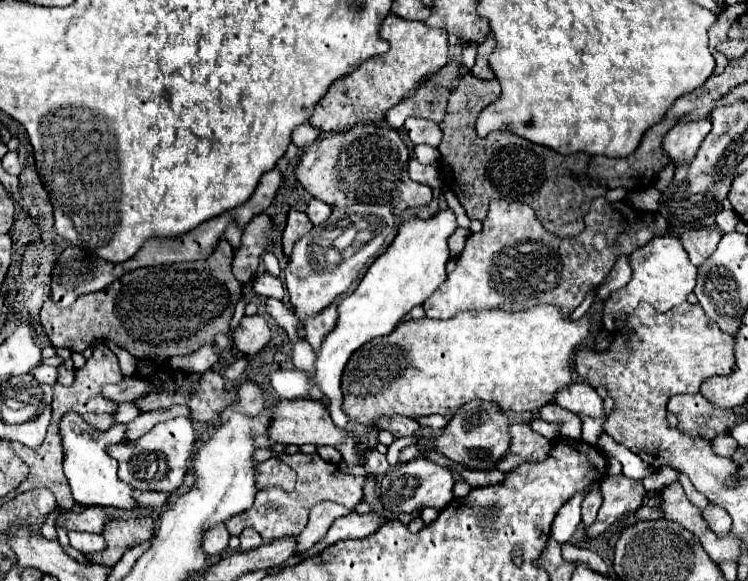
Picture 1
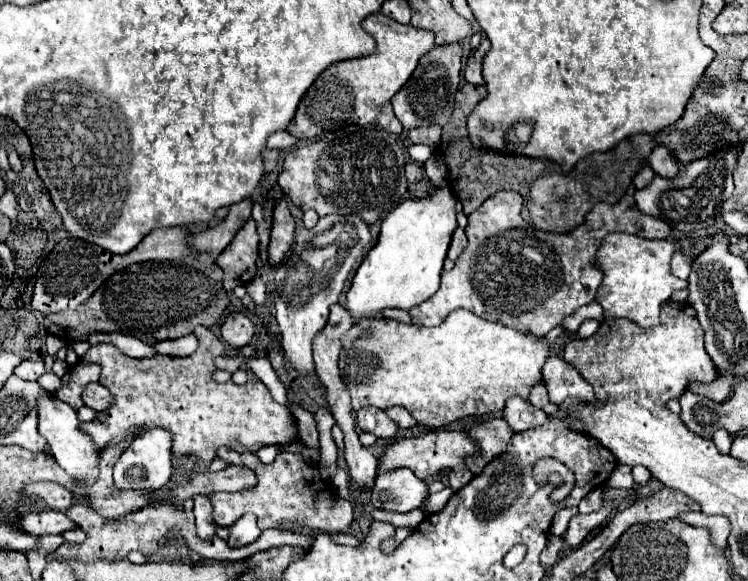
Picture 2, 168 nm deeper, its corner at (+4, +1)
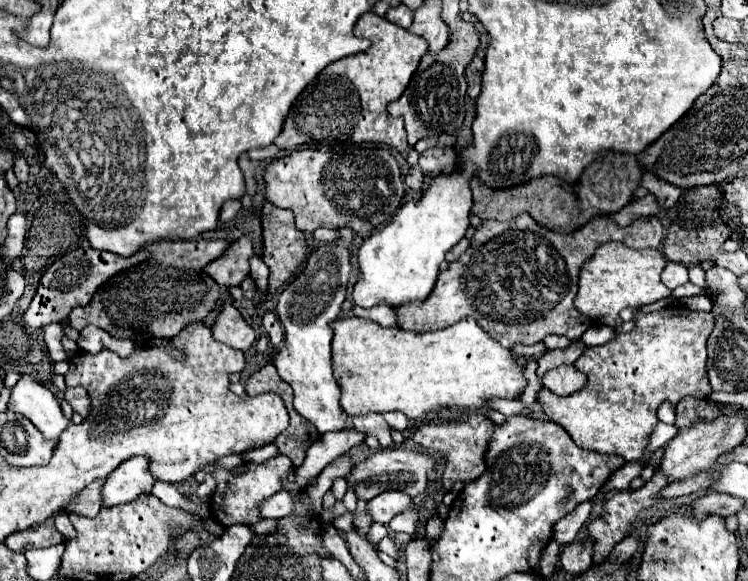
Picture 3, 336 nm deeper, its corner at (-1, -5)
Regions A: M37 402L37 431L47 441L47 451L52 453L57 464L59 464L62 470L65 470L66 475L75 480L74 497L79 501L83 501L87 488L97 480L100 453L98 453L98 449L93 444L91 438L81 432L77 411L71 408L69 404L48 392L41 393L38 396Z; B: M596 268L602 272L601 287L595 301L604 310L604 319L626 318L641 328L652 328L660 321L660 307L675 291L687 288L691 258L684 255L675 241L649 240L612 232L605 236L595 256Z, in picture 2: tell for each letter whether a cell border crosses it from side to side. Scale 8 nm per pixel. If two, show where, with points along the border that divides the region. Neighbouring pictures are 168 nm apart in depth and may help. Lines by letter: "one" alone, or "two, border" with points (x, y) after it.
A: one
B: two, border (678, 247), (672, 253), (669, 270), (673, 275), (687, 281)

